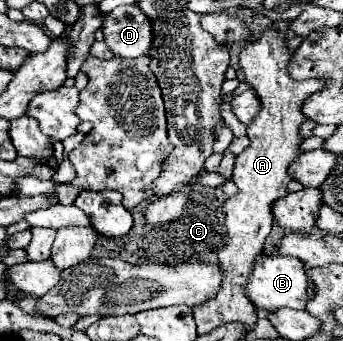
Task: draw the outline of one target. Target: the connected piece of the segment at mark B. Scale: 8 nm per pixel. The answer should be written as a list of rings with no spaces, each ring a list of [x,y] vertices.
[[[259,256],[255,262],[255,270],[247,284],[247,296],[259,310],[277,310],[277,308],[293,308],[293,310],[305,310],[305,304],[313,298],[313,282],[307,276],[305,266],[291,256]]]

